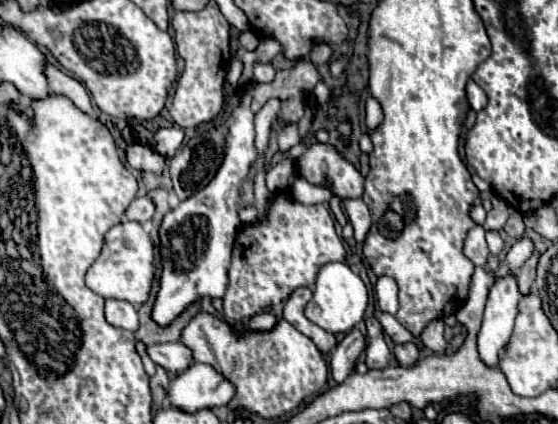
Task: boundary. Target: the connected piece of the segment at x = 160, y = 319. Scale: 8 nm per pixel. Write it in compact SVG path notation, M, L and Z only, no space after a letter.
M298 60L292 70L276 72L276 78L272 84L248 84L242 88L242 100L240 106L234 110L234 122L230 124L230 132L226 136L226 154L224 162L218 168L214 180L196 192L192 198L180 202L178 208L170 210L158 228L160 234L160 262L162 262L162 276L160 276L160 290L154 300L152 308L152 320L168 328L188 306L202 298L222 298L228 288L228 268L230 268L230 256L232 246L238 228L242 226L236 202L240 192L240 182L248 174L248 168L256 160L258 152L254 148L254 114L266 104L270 98L282 100L282 112L280 122L298 122L304 114L304 92L310 92L318 82L320 74L316 72L316 66Z

